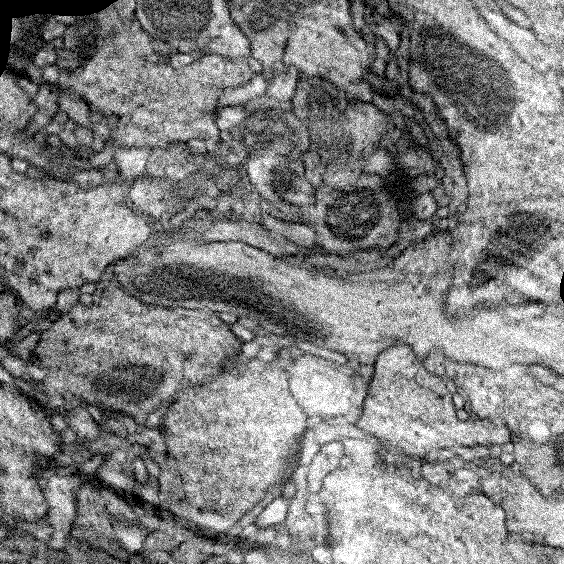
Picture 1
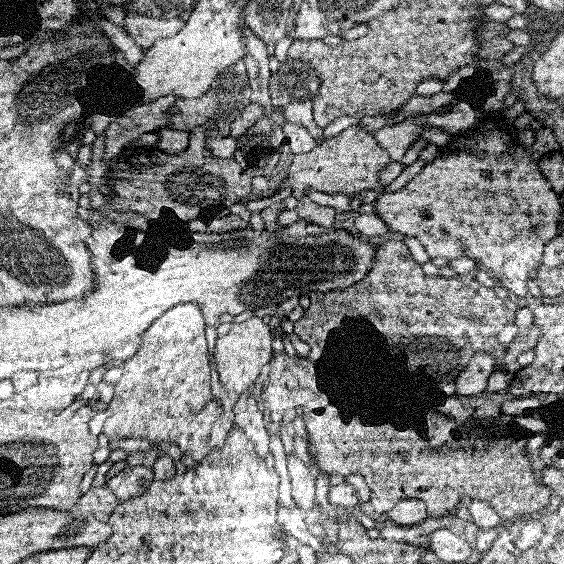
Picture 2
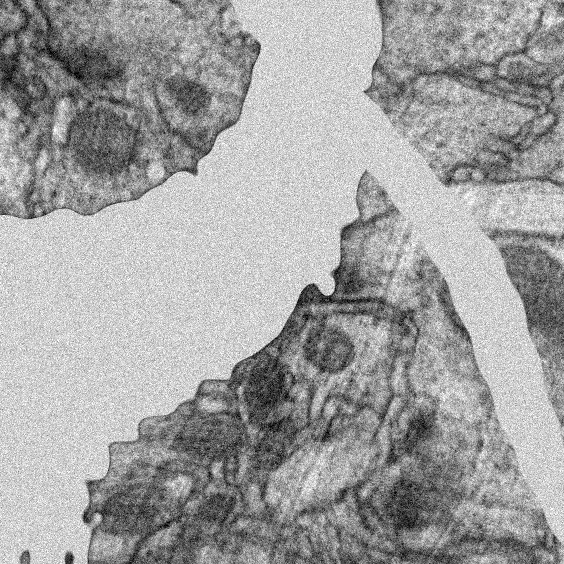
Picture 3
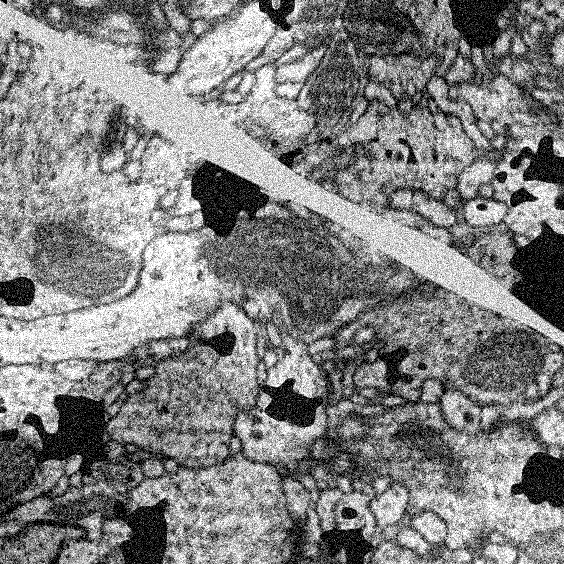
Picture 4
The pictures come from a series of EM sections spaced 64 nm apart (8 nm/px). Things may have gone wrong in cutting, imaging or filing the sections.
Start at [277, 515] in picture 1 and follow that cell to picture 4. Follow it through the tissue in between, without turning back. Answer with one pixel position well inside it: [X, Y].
[390, 509]

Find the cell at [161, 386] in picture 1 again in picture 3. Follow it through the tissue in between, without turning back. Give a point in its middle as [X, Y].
[118, 178]

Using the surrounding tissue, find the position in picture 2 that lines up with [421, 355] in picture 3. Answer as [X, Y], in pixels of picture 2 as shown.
[70, 191]

